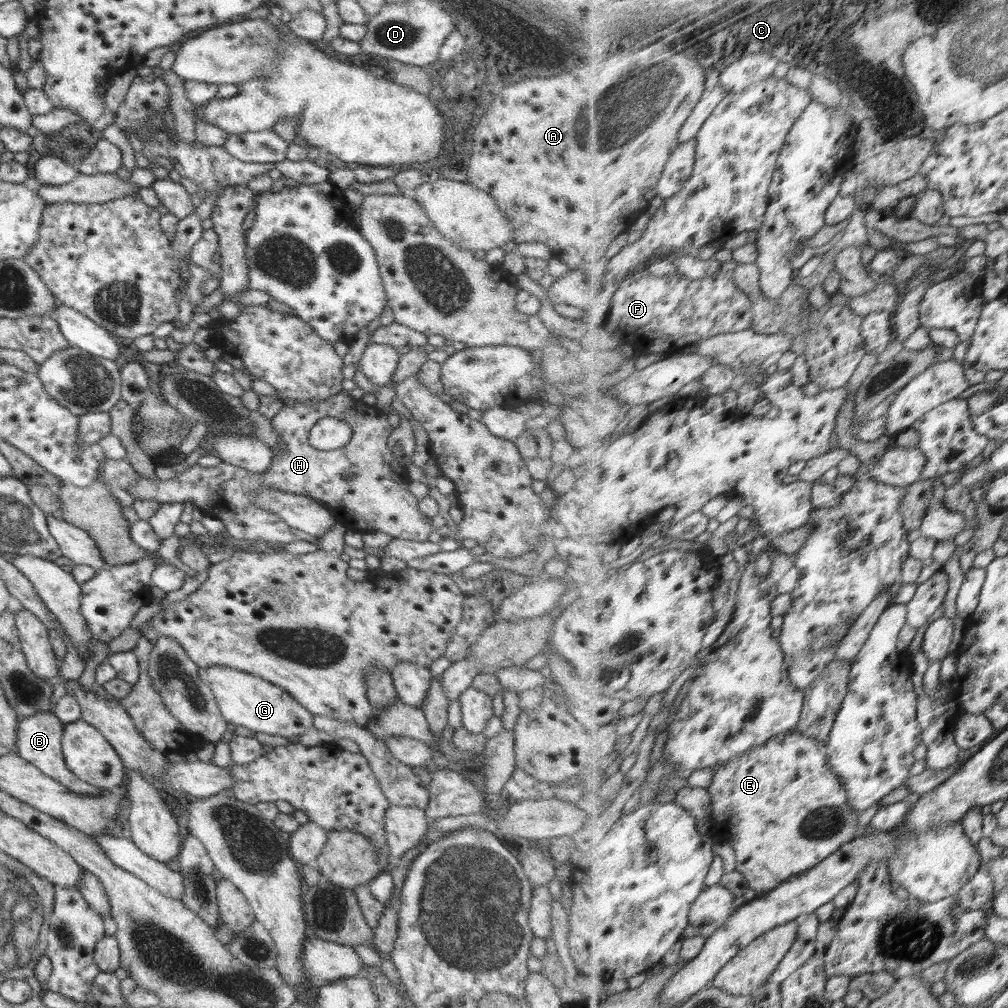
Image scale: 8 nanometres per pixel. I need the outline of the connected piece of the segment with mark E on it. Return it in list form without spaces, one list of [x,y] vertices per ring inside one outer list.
[[[797,730],[791,733],[785,733],[775,736],[768,743],[761,747],[753,748],[752,751],[744,753],[741,758],[734,758],[730,763],[725,764],[717,771],[712,786],[708,790],[713,796],[712,818],[726,832],[727,842],[737,850],[738,868],[737,870],[744,873],[748,879],[750,888],[757,890],[761,894],[772,892],[775,888],[784,884],[787,880],[798,876],[802,872],[813,870],[820,863],[825,862],[829,856],[841,850],[845,844],[854,842],[864,829],[860,826],[860,813],[855,811],[849,803],[849,790],[843,785],[839,774],[830,765],[829,744],[818,740],[816,737],[800,734]]]

